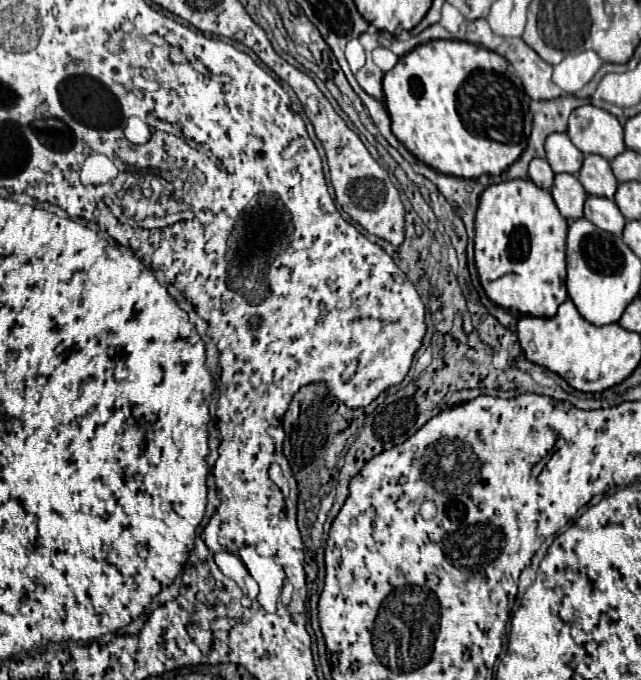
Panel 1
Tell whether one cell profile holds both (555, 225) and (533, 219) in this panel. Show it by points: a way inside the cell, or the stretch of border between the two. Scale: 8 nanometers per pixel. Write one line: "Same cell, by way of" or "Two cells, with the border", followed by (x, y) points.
Same cell, by way of (555, 223)

